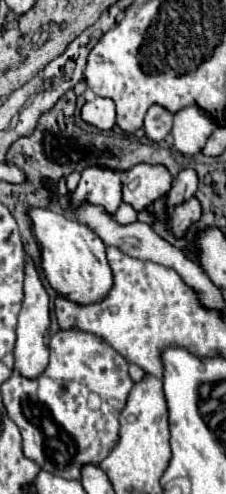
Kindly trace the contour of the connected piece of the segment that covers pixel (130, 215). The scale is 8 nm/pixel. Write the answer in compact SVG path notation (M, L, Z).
M121 204L121 208L117 210L117 214L115 214L115 220L119 222L119 224L131 224L131 222L135 222L137 220L137 212L129 206L129 204Z

